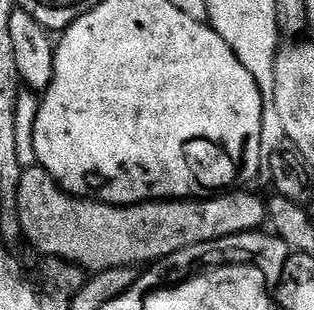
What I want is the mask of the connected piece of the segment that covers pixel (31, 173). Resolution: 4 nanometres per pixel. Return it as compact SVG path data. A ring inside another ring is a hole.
M38 166L35 168L26 168L21 173L21 181L18 188L18 210L21 219L24 239L30 240L39 251L45 252L46 257L57 256L60 260L68 260L82 269L88 270L90 273L102 272L103 270L111 270L112 268L133 268L137 264L145 264L141 266L149 266L154 262L165 259L166 256L175 254L184 248L190 248L196 244L206 244L212 240L222 240L228 236L242 236L244 232L255 232L264 225L267 220L267 204L264 199L260 200L257 196L252 196L249 192L237 192L238 190L229 190L224 194L214 194L208 198L190 198L187 200L162 200L160 202L146 202L144 204L131 204L128 206L118 206L116 204L102 204L95 200L86 200L79 196L70 196L68 192L64 192L53 179L48 176L45 169Z

